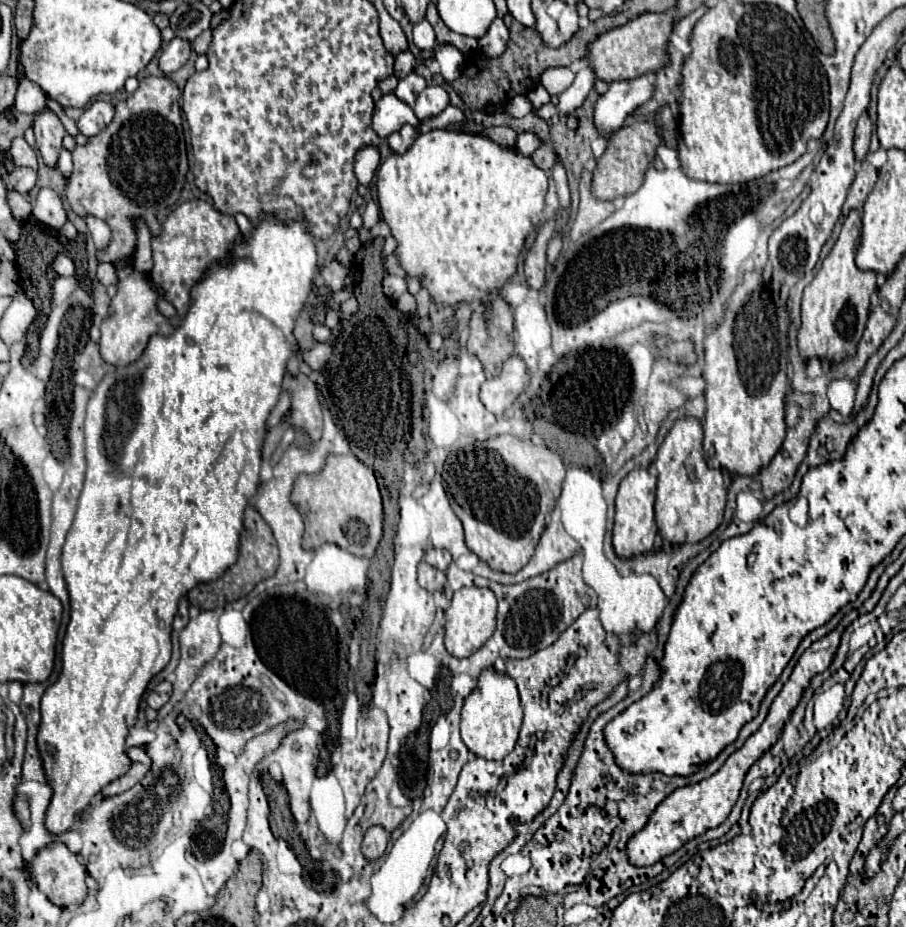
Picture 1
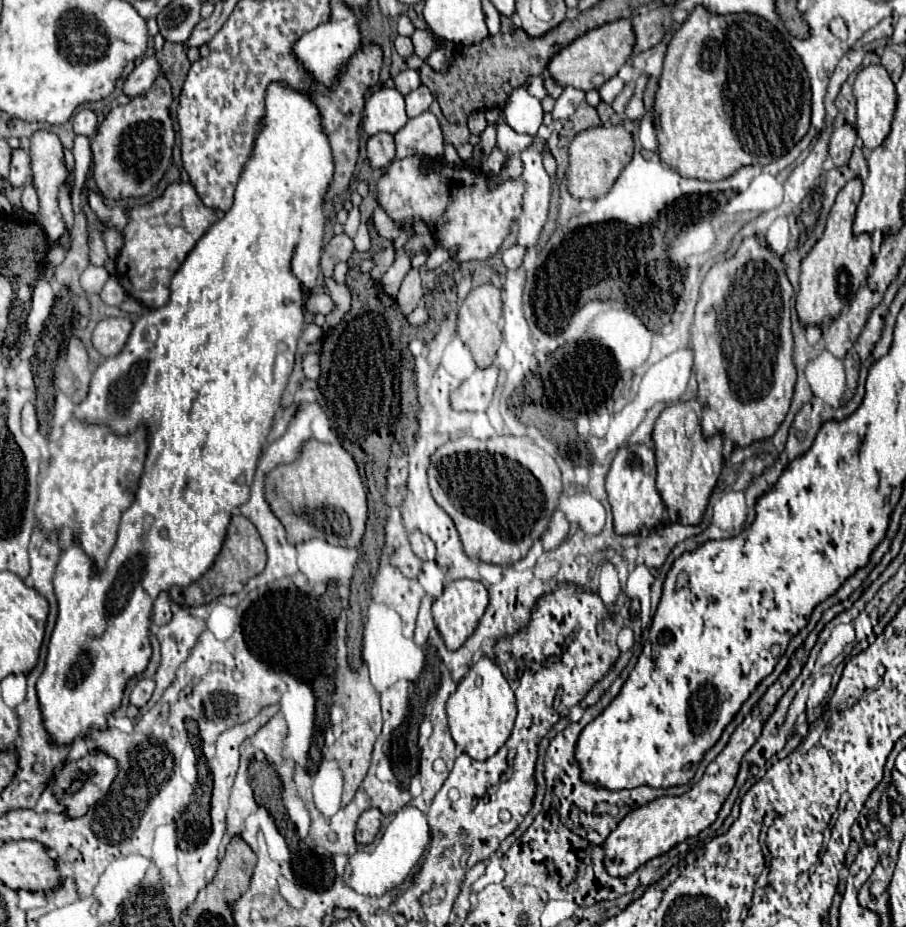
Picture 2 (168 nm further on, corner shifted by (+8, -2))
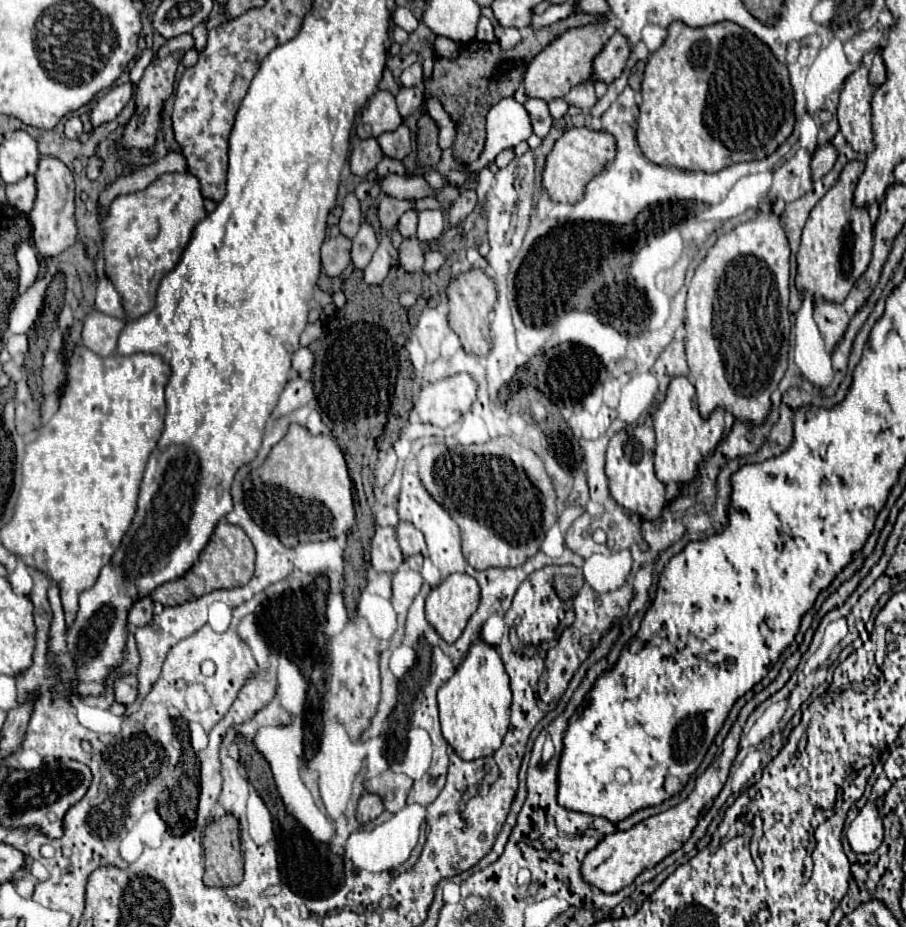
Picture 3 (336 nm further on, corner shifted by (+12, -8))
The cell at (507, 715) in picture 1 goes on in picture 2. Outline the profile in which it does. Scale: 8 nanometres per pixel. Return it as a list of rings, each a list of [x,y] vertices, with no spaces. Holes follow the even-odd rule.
[[[482,656],[476,664],[470,666],[468,676],[458,684],[456,692],[448,698],[446,712],[450,734],[454,742],[462,748],[462,752],[466,752],[474,760],[488,760],[504,746],[512,732],[516,718],[514,692],[510,690],[496,662]]]

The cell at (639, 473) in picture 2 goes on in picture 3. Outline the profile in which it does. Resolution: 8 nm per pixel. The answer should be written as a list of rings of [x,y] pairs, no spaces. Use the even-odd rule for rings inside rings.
[[[644,422],[638,426],[626,426],[624,430],[616,432],[610,438],[608,452],[606,452],[606,476],[610,480],[612,498],[626,512],[634,512],[644,520],[660,518],[666,506],[666,498],[664,498],[666,486],[656,478],[654,472],[654,448],[656,448],[654,428]]]

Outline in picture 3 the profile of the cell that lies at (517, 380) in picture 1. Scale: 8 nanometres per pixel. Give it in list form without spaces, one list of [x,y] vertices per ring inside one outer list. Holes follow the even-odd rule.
[[[454,374],[426,384],[414,404],[424,424],[450,426],[470,410],[476,398],[476,382],[468,374]]]

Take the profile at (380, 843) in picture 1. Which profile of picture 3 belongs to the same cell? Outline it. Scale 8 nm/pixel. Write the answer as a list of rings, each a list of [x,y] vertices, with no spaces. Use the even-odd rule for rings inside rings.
[[[366,792],[360,800],[358,800],[358,808],[356,808],[356,818],[360,824],[374,820],[376,816],[380,816],[384,812],[384,804],[382,798],[374,792]]]

